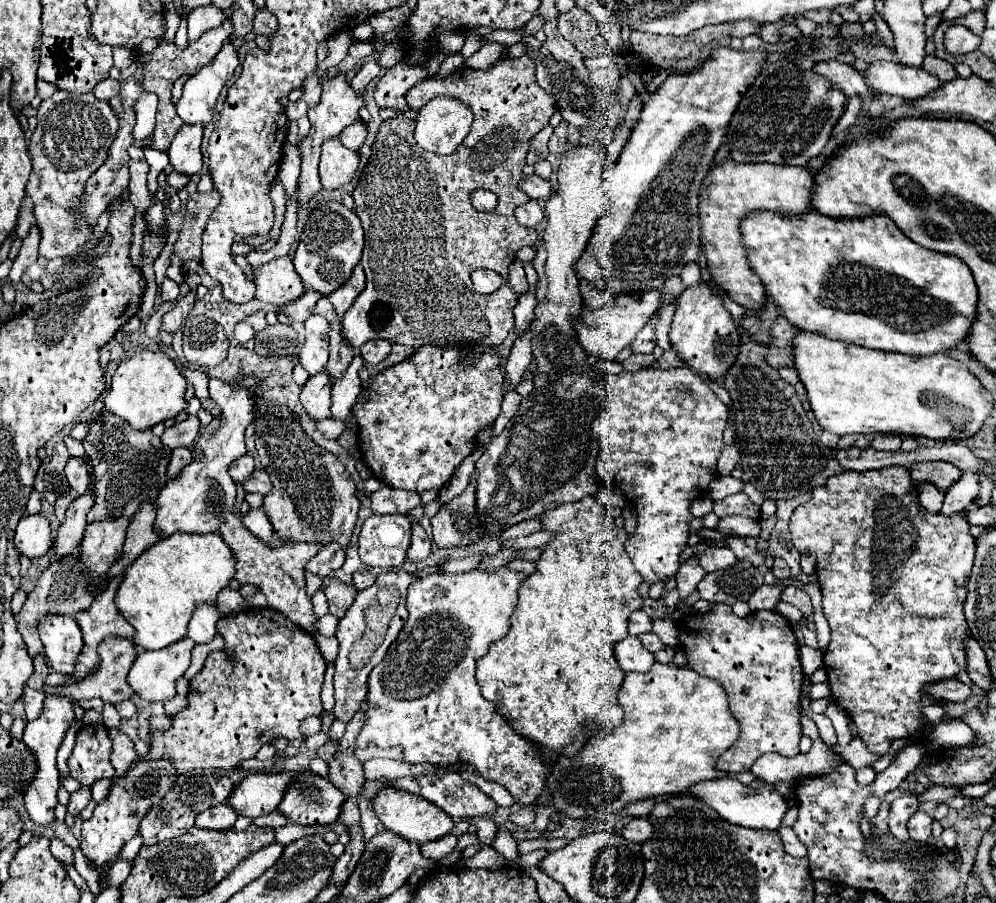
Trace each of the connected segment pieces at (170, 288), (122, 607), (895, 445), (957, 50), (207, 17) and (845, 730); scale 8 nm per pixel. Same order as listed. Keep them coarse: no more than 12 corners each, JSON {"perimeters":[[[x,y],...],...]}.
{"perimeters":[[[170,278],[162,282],[162,300],[178,298],[178,284]],[[176,532],[124,570],[114,602],[144,650],[186,636],[234,576],[220,534]],[[876,436],[872,446],[876,450],[898,450],[900,436]],[[966,26],[944,32],[944,48],[964,56],[980,46],[980,36]],[[196,8],[188,16],[188,40],[220,26],[226,12]],[[830,704],[826,716],[838,734],[838,744],[850,742],[848,718],[844,710]]]}

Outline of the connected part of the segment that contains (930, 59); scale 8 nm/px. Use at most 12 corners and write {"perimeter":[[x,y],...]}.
{"perimeter":[[924,56],[922,68],[950,82],[958,76],[952,64]]}

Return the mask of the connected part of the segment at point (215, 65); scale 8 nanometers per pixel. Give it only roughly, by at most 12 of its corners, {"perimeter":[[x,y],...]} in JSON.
{"perimeter":[[238,52],[216,58],[184,84],[176,104],[186,124],[208,124]]}

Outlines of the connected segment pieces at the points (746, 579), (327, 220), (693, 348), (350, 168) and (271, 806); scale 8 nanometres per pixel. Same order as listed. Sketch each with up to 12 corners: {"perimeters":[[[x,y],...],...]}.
{"perimeters":[[[748,558],[710,572],[698,584],[702,600],[732,606],[764,584]],[[340,202],[310,212],[292,260],[328,296],[360,262],[364,232]],[[700,282],[678,296],[670,344],[722,384],[736,362],[734,318]],[[338,138],[322,144],[319,177],[326,190],[348,184],[358,154]],[[294,772],[246,776],[228,804],[242,816],[278,808]]]}

